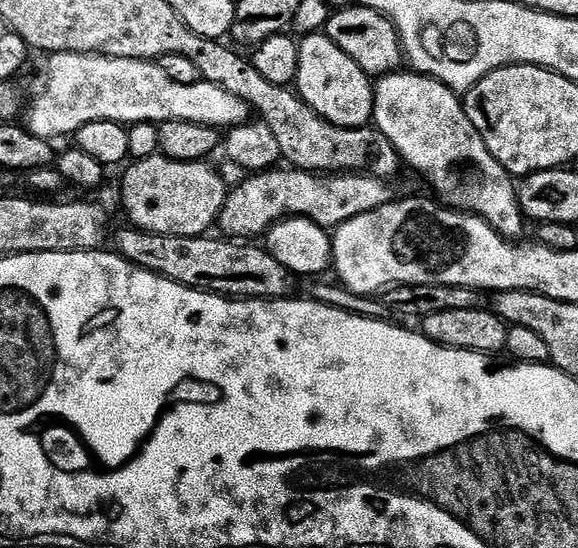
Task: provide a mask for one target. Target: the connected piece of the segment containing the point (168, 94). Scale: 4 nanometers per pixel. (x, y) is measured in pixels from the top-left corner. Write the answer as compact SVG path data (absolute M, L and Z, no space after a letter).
M54 52L46 60L49 61L45 64L45 72L39 73L33 84L27 128L47 141L68 132L76 134L83 126L104 120L126 126L182 120L229 130L234 125L246 123L251 116L249 105L235 98L235 94L227 94L227 90L204 82L191 86L171 82L157 62L95 56L87 52Z

